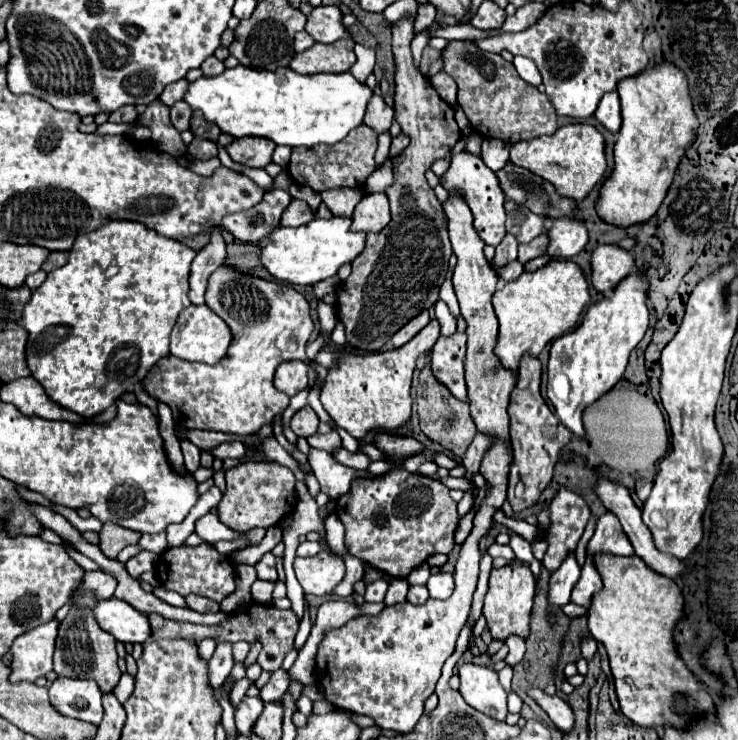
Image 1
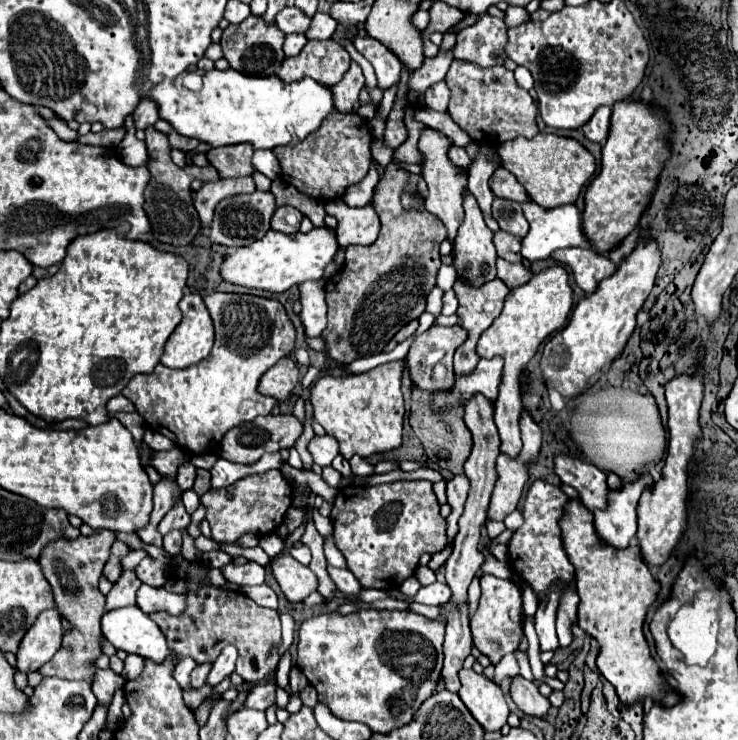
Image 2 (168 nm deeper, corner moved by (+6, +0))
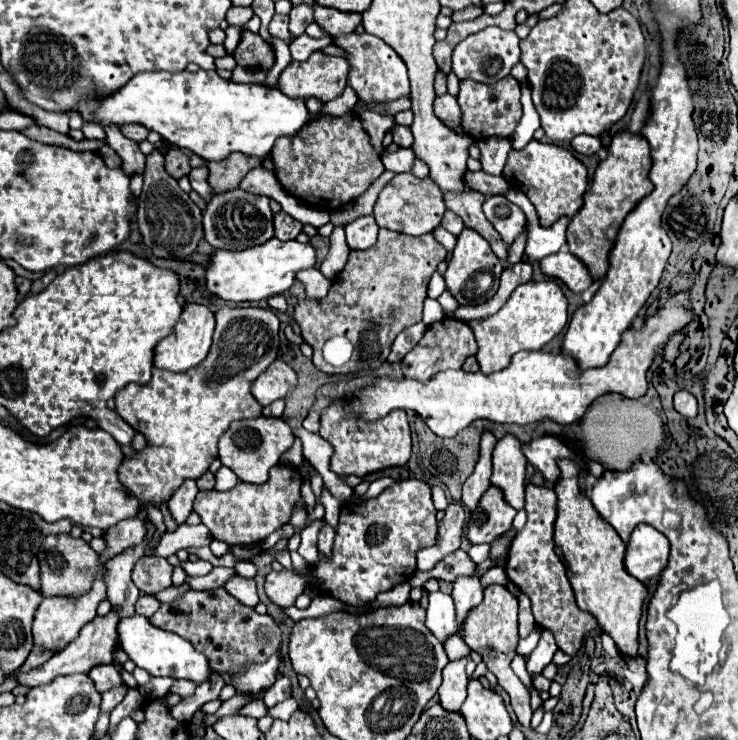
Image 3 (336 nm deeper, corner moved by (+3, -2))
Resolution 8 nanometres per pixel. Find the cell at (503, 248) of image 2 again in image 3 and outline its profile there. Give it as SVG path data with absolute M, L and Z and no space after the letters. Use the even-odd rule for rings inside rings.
M469 190L469 192L463 192L463 196L449 196L449 200L445 200L445 204L449 210L453 210L455 214L459 214L463 218L465 226L481 232L481 236L485 236L485 240L489 240L489 246L493 248L495 256L499 256L505 262L509 246L501 240L499 232L485 218L485 214L481 210L483 200L485 200L485 196L481 196L481 192Z

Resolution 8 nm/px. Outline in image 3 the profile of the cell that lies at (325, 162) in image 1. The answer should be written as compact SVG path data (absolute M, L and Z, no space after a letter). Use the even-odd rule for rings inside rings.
M355 110L343 116L321 116L311 120L305 130L301 130L301 136L293 136L293 140L285 140L283 136L277 140L269 156L281 186L301 202L325 212L333 212L361 196L385 170Z

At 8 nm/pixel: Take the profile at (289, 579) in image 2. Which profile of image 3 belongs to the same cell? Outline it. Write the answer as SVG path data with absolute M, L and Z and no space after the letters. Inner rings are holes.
M271 570L267 574L265 592L281 608L293 606L297 596L303 594L303 590L305 590L305 580L291 570L281 570L281 572Z

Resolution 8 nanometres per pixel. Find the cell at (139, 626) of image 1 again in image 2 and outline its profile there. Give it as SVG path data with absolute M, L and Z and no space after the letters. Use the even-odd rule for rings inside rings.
M138 606L106 612L102 616L102 634L116 650L138 654L156 664L162 664L170 656L178 658L178 654L170 650L158 624L150 620L150 616L144 614Z

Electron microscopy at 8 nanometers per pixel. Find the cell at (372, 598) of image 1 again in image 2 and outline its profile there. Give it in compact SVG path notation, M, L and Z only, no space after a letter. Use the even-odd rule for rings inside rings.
M326 564L326 572L328 576L332 578L332 582L346 594L358 594L362 590L360 582L354 578L354 574L350 570L344 570L344 568L334 568L330 564Z

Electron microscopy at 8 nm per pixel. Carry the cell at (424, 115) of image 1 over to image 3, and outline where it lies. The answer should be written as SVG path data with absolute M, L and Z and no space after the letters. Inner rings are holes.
M389 228L379 230L379 240L373 248L363 252L353 250L347 266L333 280L329 294L321 302L305 300L295 306L295 320L301 328L301 336L313 346L313 364L325 374L379 368L387 360L397 334L421 322L429 278L445 256L447 250L435 240L433 232L409 236Z

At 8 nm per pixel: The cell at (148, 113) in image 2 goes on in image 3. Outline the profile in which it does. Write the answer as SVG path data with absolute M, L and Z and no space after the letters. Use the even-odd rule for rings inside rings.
M125 124L125 126L121 128L121 132L123 132L127 138L135 140L135 142L145 140L147 134L149 134L149 130L147 130L143 124Z

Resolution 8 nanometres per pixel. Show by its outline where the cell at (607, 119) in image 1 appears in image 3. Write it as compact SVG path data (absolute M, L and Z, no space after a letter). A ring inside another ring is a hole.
M579 134L571 140L571 146L581 152L581 154L595 154L601 148L601 136L589 136L589 134Z

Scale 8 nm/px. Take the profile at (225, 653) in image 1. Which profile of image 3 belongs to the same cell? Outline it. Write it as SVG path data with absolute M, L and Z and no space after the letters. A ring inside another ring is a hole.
M177 680L177 682L171 686L171 692L173 692L173 694L179 694L179 696L183 696L183 698L187 698L187 696L191 696L191 694L195 692L195 688L197 688L195 682Z

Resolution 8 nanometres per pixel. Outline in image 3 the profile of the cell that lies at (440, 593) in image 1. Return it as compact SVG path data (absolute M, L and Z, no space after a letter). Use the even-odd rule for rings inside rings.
M431 592L429 594L429 606L427 606L427 622L425 626L441 640L449 634L455 634L455 606L453 598L443 592Z

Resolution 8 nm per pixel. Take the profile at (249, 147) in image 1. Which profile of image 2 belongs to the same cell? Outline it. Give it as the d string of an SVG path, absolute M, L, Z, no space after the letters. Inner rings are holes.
M238 144L238 146L224 146L208 150L208 162L218 170L220 178L238 178L238 176L252 176L252 146Z

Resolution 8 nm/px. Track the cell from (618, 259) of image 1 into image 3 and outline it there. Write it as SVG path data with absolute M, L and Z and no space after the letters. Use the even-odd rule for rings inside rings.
M561 250L541 260L541 270L551 278L561 278L573 292L583 292L593 284L589 268L569 250Z

